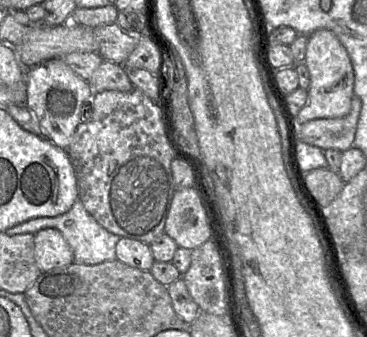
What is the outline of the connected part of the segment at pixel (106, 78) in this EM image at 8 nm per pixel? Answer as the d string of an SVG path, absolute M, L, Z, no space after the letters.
M104 60L88 80L94 92L117 90L132 91L135 87L130 81L123 65Z

